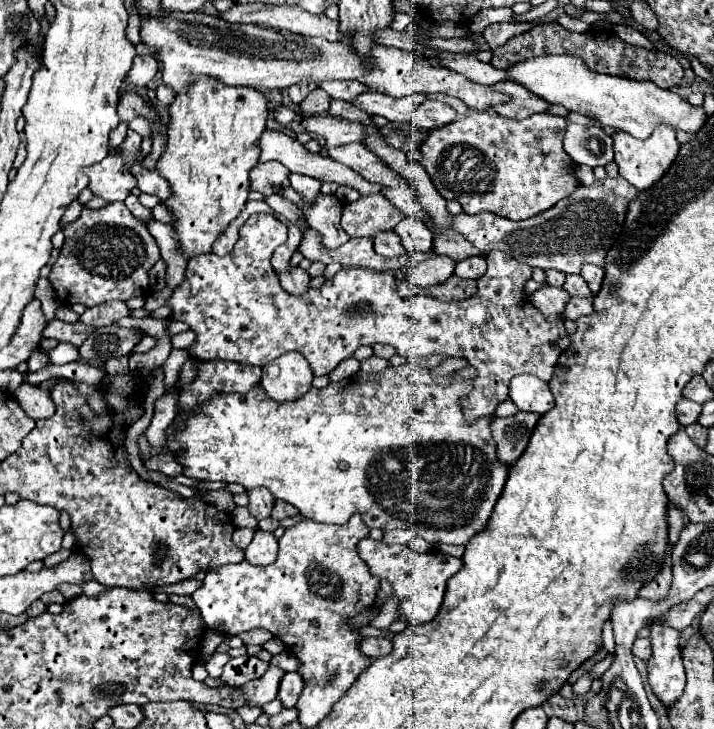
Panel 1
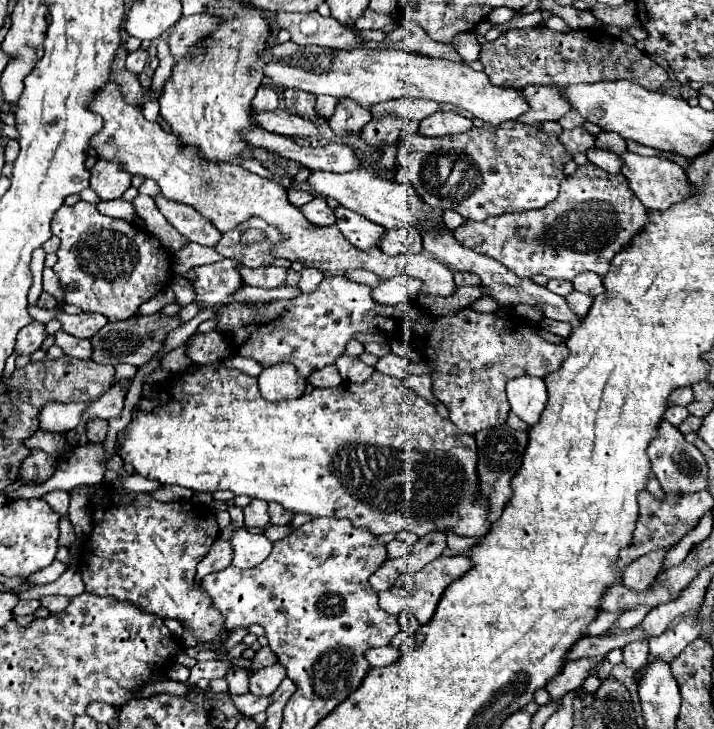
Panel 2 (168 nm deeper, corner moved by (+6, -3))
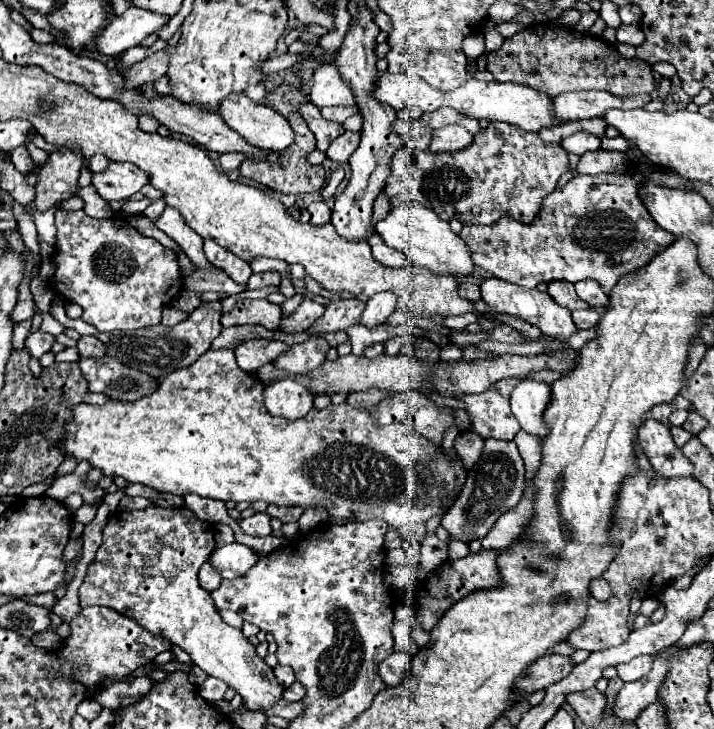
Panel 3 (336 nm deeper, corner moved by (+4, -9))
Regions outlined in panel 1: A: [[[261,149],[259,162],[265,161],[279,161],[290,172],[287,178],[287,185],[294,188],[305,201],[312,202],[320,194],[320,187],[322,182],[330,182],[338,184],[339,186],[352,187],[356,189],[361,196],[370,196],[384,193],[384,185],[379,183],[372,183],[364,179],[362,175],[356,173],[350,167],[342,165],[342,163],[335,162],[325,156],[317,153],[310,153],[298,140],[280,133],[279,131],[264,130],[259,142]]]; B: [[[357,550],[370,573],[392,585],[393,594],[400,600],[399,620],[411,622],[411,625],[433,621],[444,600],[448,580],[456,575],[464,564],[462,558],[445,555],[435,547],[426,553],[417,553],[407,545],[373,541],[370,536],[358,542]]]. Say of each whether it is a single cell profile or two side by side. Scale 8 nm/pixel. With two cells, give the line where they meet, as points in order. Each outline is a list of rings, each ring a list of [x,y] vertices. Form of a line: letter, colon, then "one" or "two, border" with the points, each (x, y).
A: two, border (290, 172), (306, 174), (321, 182)
B: one

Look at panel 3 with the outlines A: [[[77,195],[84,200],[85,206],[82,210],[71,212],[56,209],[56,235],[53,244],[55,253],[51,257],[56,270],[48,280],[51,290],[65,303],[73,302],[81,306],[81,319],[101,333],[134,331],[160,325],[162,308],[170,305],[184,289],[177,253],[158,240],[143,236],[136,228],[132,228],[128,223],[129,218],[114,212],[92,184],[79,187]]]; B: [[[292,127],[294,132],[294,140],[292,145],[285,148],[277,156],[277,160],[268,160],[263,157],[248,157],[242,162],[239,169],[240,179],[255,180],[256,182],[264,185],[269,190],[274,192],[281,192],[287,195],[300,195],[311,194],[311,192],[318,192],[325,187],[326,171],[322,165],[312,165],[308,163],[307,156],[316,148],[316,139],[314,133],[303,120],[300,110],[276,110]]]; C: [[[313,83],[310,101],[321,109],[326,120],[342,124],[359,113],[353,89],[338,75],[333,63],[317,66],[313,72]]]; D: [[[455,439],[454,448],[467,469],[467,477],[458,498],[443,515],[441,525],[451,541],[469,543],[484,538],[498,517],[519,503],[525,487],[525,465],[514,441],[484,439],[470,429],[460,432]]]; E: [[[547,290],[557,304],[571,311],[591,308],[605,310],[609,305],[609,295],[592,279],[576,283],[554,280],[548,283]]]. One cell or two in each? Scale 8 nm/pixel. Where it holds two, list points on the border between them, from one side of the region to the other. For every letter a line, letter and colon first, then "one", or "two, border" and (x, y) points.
A: two, border (83, 208), (88, 215), (96, 218), (112, 217), (118, 214)
B: one
C: two, border (355, 106), (332, 104), (320, 108)
D: two, border (485, 439), (478, 460), (467, 471)
E: two, border (574, 283), (573, 288), (576, 296), (591, 307)

